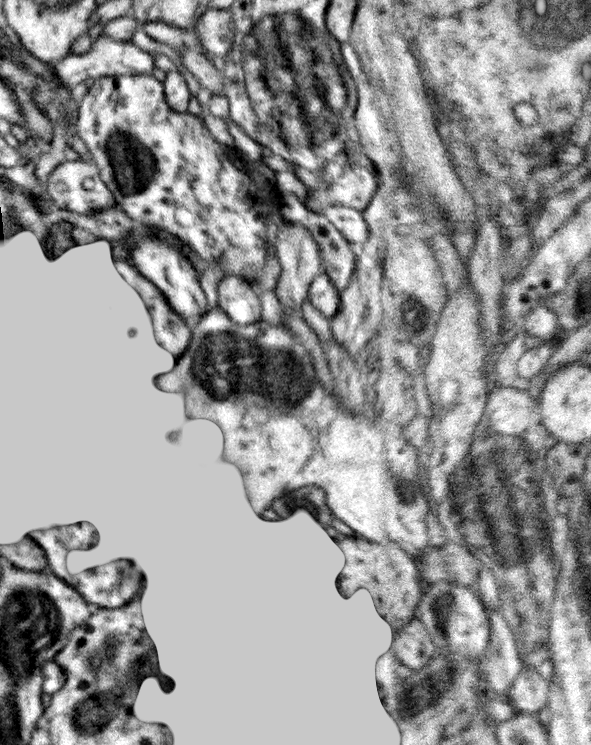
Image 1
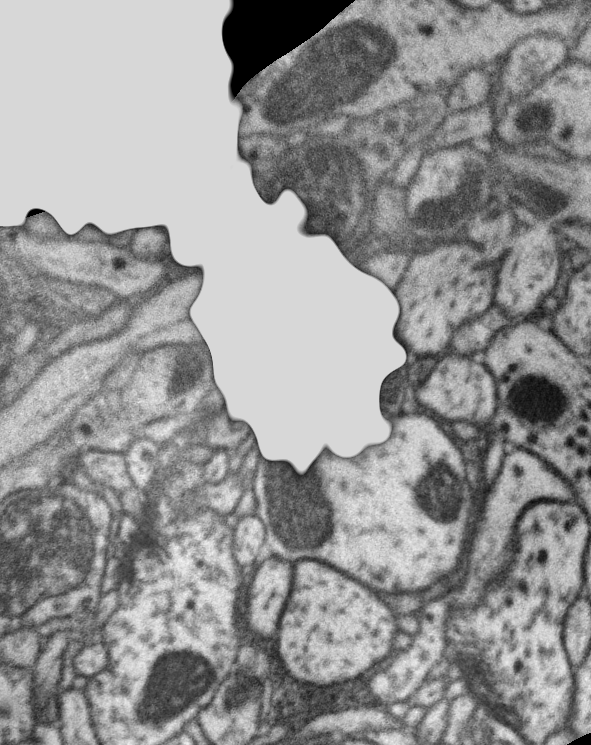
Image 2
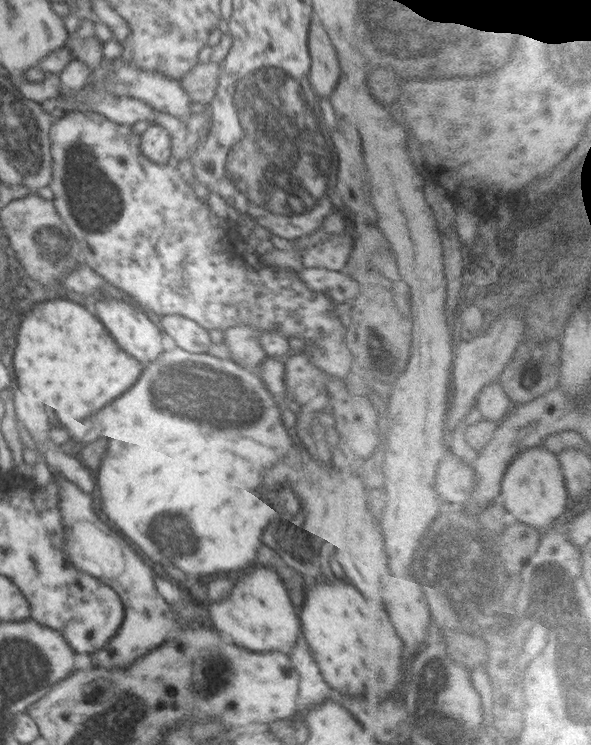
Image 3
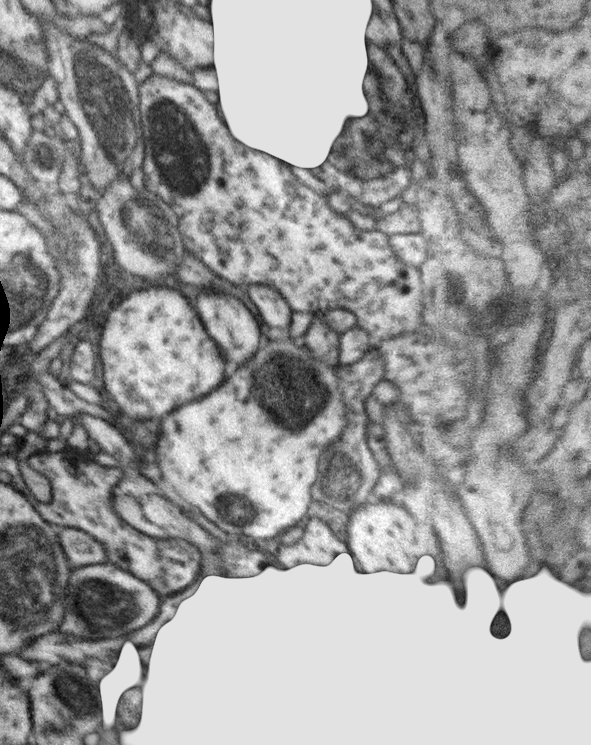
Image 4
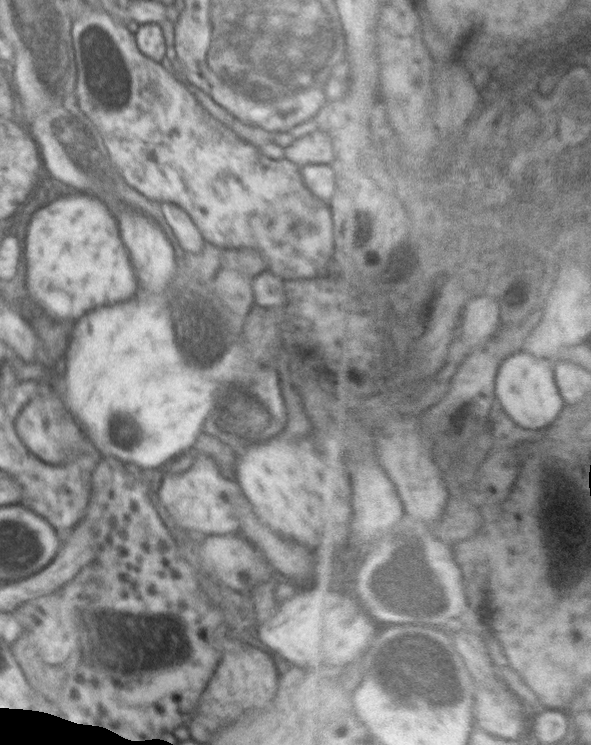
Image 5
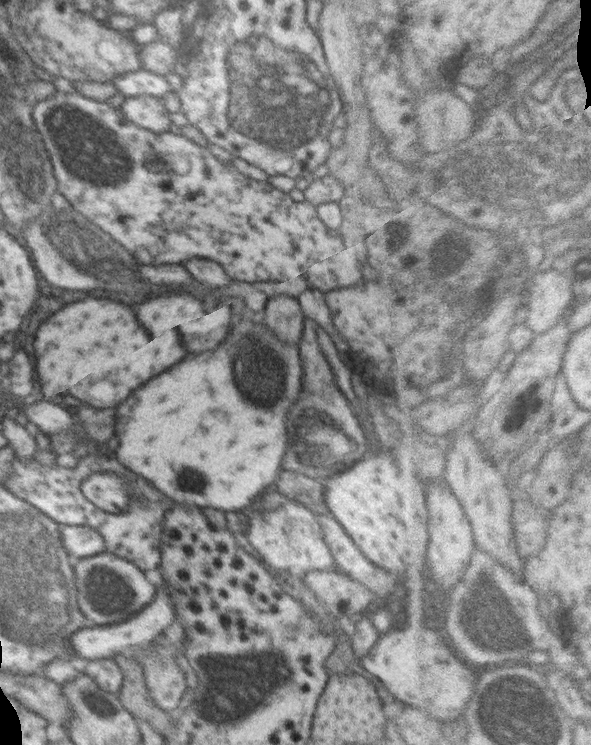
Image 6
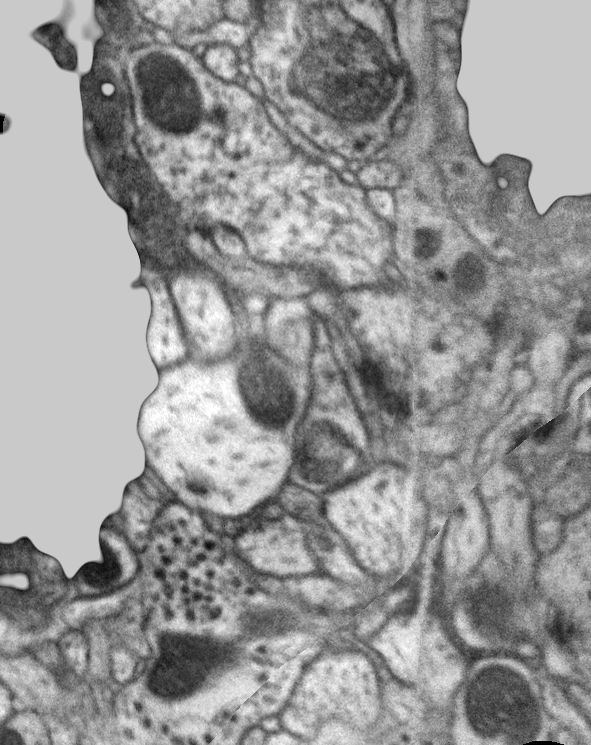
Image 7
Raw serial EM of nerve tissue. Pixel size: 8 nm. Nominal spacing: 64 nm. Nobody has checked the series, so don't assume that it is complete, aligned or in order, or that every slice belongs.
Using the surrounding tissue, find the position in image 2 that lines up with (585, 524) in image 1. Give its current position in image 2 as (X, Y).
(297, 107)

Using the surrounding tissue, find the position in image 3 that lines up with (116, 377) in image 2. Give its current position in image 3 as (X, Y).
(406, 299)

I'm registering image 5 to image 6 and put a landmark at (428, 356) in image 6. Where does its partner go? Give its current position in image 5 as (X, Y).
(374, 356)

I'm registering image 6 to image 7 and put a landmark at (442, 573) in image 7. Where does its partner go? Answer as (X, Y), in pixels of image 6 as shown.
(430, 585)

